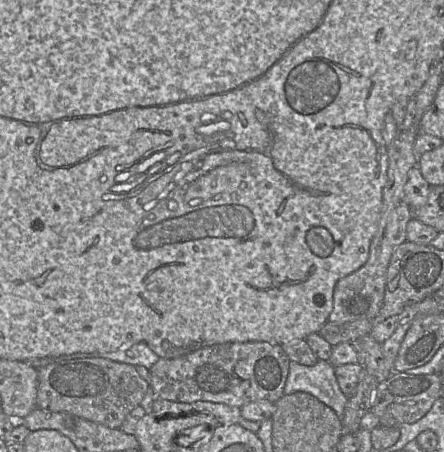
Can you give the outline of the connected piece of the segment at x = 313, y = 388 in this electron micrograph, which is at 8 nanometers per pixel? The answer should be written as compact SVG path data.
M318 360L313 366L290 361L284 394L298 391L309 393L329 406L343 424L348 397L341 391L335 376L335 367L329 361Z

